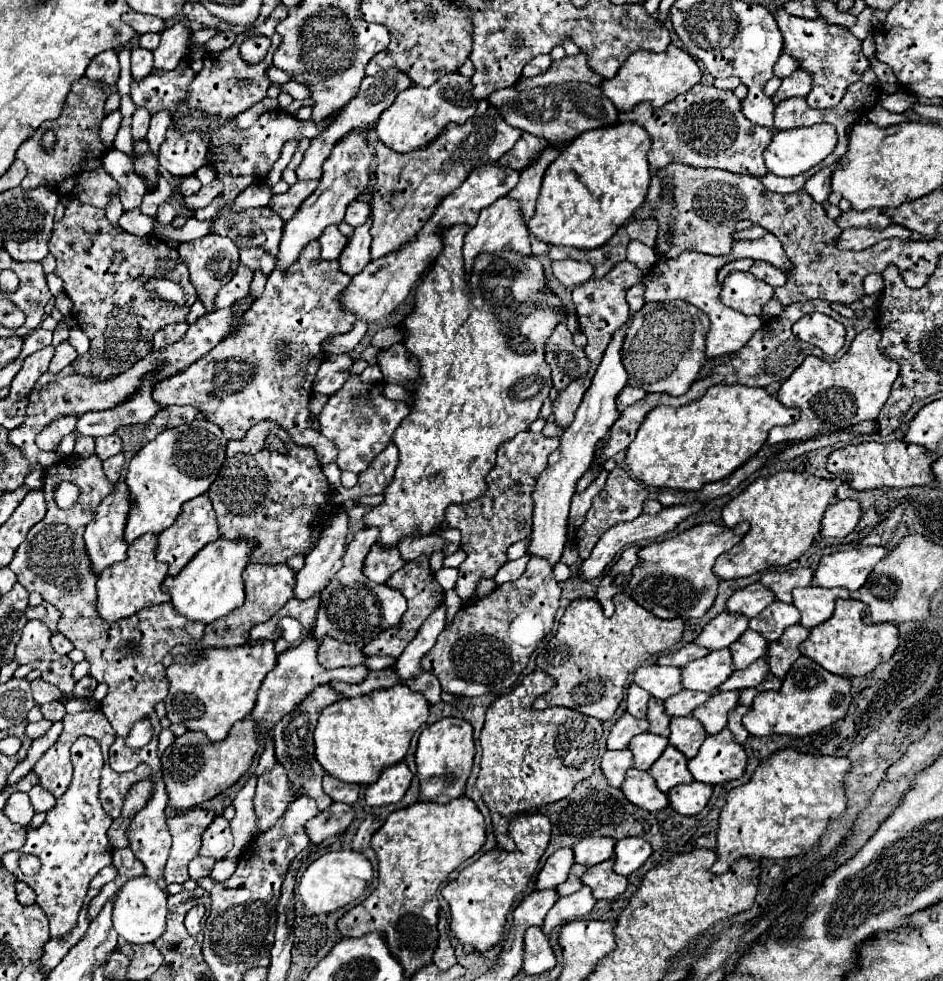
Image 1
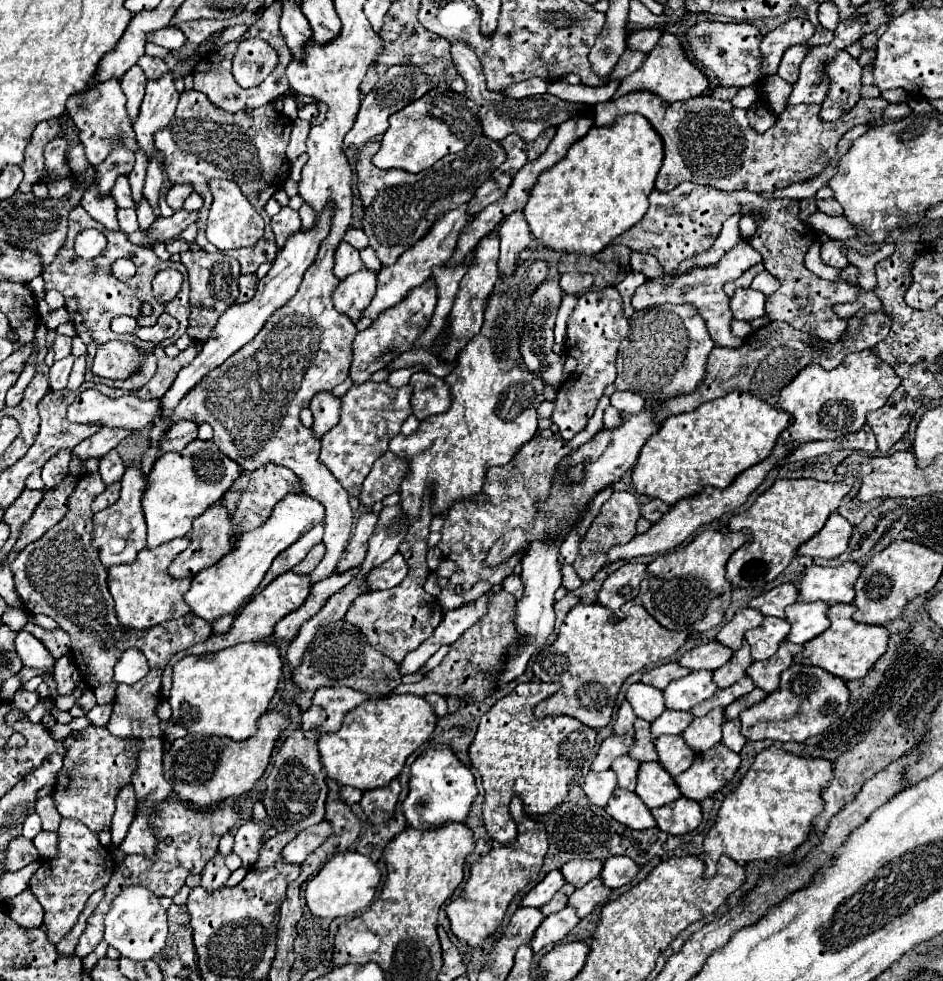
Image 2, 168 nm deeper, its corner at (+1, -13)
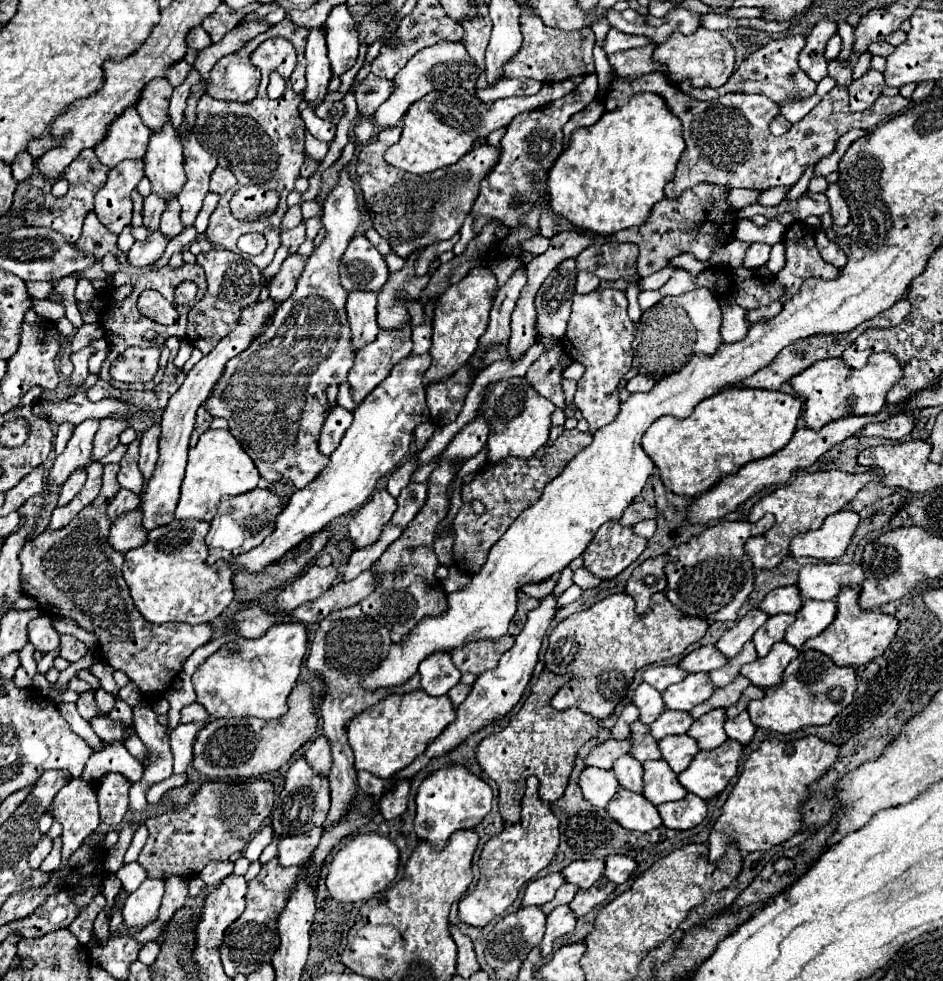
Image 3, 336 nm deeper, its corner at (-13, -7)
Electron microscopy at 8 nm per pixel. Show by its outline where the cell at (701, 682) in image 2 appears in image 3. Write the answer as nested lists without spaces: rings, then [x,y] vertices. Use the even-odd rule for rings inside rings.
[[[696,672],[696,674],[688,674],[682,682],[672,684],[662,696],[664,696],[666,708],[688,712],[696,704],[708,700],[712,692],[714,692],[714,684],[708,672]]]

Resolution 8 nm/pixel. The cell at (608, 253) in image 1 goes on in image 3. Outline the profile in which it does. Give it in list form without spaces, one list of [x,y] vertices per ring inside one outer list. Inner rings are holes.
[[[630,242],[592,244],[576,256],[578,270],[590,270],[600,280],[630,280],[636,276],[638,246]]]

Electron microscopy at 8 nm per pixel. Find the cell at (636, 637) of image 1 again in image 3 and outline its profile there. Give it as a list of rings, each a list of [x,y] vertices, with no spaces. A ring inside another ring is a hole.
[[[660,592],[652,596],[650,608],[642,616],[636,616],[634,600],[628,594],[612,594],[588,610],[572,614],[560,622],[548,638],[546,670],[554,674],[572,674],[572,680],[552,698],[552,706],[556,710],[580,708],[596,720],[608,720],[614,708],[626,698],[638,668],[682,654],[706,634],[706,628],[706,620],[680,616]]]

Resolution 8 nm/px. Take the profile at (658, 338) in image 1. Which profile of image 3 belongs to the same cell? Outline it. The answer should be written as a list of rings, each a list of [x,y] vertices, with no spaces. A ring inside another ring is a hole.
[[[706,288],[692,290],[680,296],[662,298],[658,304],[642,312],[642,318],[636,328],[636,336],[632,342],[634,362],[632,368],[642,376],[652,376],[654,380],[662,380],[674,372],[680,372],[684,364],[688,364],[694,354],[714,354],[722,344],[720,338],[720,304]],[[688,314],[692,324],[686,324]]]

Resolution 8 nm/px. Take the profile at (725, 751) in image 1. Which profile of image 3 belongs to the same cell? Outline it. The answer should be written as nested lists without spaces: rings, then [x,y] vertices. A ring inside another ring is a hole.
[[[726,740],[716,750],[698,752],[690,766],[678,774],[678,780],[688,792],[708,800],[728,786],[738,770],[742,752],[744,746],[736,740]]]

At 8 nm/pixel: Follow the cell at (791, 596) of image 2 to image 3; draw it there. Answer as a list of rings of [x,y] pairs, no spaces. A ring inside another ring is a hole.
[[[784,586],[776,588],[766,594],[766,598],[760,604],[760,610],[764,610],[768,616],[774,614],[796,614],[802,606],[802,596],[796,586]]]

